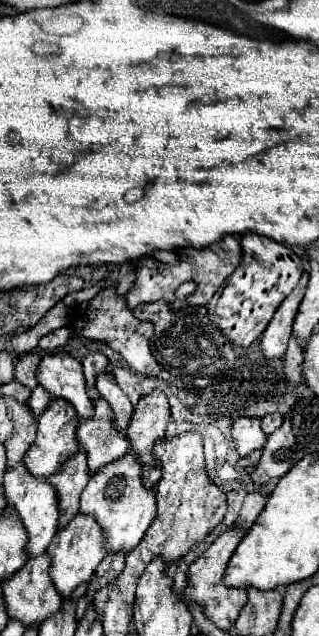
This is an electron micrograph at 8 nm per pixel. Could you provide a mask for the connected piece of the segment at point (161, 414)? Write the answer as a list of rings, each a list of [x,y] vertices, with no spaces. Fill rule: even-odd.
[[[152,390],[150,394],[138,400],[126,430],[130,446],[142,458],[140,462],[142,462],[144,482],[148,486],[154,486],[162,472],[160,462],[156,460],[156,456],[152,456],[152,446],[156,438],[162,438],[166,434],[168,420],[170,420],[170,404],[166,394],[162,390]]]

